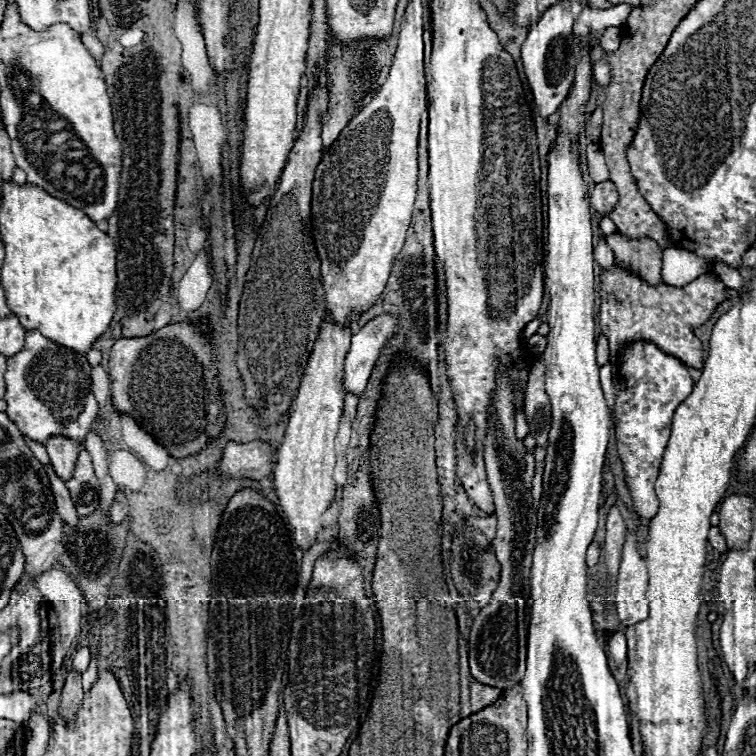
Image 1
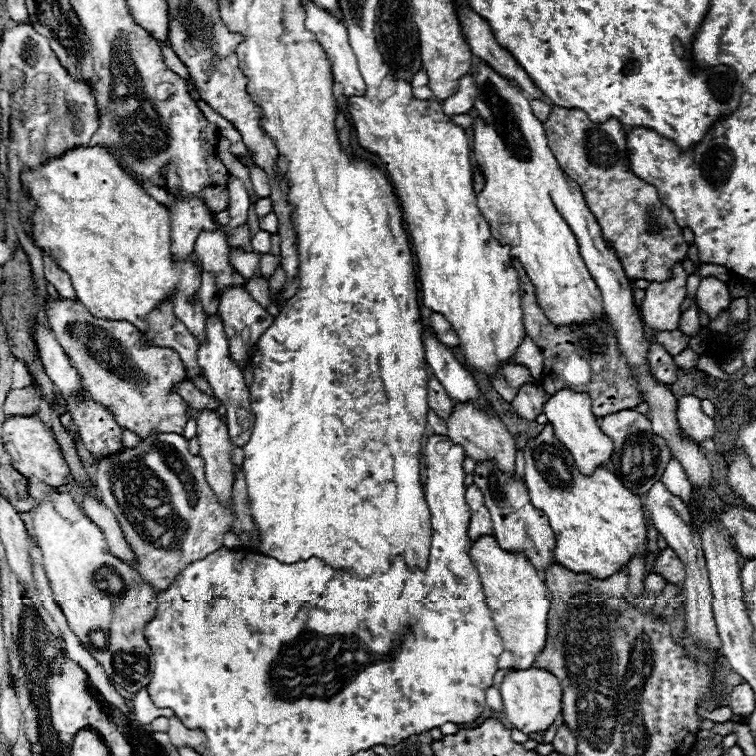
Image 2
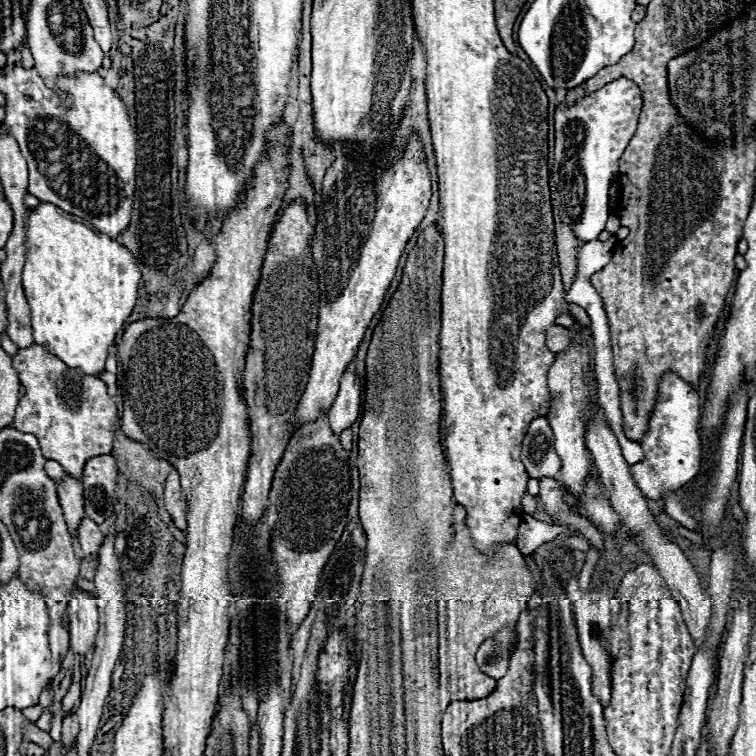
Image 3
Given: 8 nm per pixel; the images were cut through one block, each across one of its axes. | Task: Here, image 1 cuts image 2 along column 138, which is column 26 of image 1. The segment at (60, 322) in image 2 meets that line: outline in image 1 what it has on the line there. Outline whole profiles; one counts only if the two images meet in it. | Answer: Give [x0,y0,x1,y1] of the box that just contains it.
[4,330,98,446]

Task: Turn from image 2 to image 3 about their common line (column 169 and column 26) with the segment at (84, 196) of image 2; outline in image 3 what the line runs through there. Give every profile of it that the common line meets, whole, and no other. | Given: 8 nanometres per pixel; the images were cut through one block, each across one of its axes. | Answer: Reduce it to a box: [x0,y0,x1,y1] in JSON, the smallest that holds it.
[22,202,140,376]

